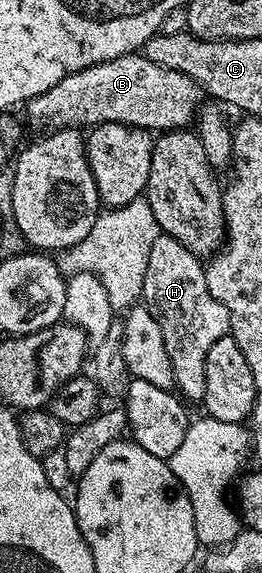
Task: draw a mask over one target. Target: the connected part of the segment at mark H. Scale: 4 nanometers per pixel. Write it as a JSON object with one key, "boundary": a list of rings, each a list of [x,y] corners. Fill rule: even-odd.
{"boundary":[[[159,234],[148,254],[148,270],[144,270],[140,300],[152,318],[156,318],[160,334],[164,334],[164,350],[168,350],[168,362],[172,362],[174,388],[187,401],[201,402],[208,350],[212,350],[212,345],[220,342],[220,338],[224,338],[230,330],[228,310],[224,310],[224,306],[212,298],[212,290],[208,290],[203,261],[192,254],[192,250],[180,246],[176,238]]]}

